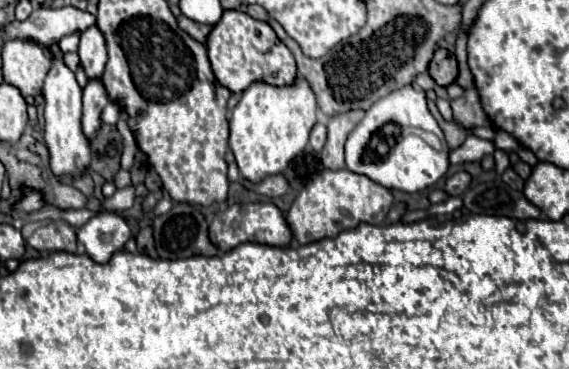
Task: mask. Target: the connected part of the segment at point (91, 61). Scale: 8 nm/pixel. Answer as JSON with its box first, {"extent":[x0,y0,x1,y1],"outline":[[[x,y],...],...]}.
{"extent":[78,25,108,77],"outline":[[[92,25],[80,35],[80,49],[78,49],[80,61],[84,65],[84,71],[90,77],[102,77],[108,53],[106,53],[106,41],[98,25]]]}

